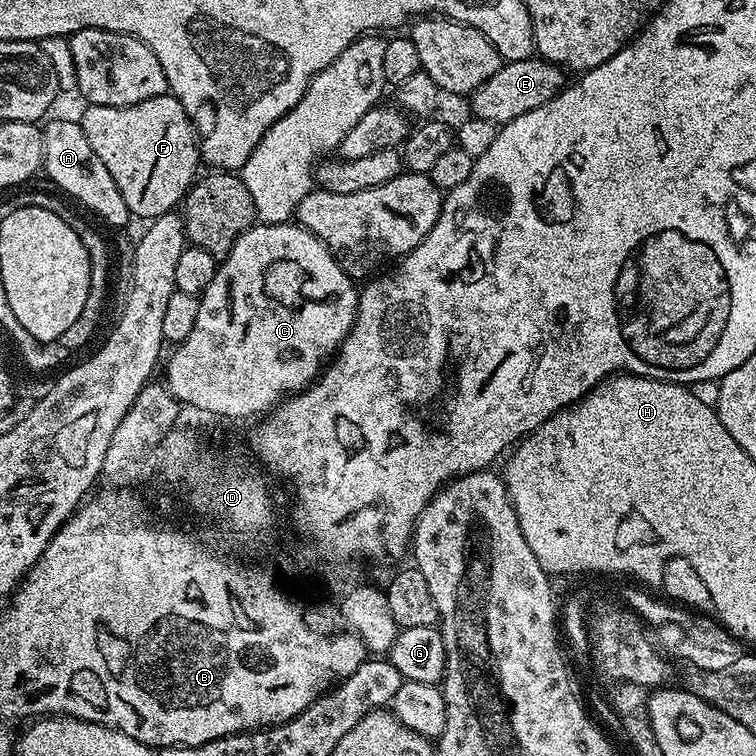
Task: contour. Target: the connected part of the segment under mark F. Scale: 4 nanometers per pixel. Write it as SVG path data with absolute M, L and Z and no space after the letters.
M165 94L158 98L150 98L146 102L138 102L134 106L98 106L88 104L85 112L78 116L78 122L90 142L94 154L102 158L102 166L110 170L110 178L114 178L114 186L126 198L126 206L133 217L148 216L155 218L173 211L188 195L189 188L197 179L196 167L201 167L200 146L192 120L182 110L182 102L173 94Z

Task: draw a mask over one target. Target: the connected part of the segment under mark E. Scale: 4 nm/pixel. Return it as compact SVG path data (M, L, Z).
M529 58L526 60L510 60L501 63L498 74L482 86L478 86L476 92L471 93L471 115L478 118L486 118L486 122L494 125L509 124L518 114L526 114L530 110L538 110L546 102L560 95L560 91L566 87L565 69L558 64L552 64L548 60Z

